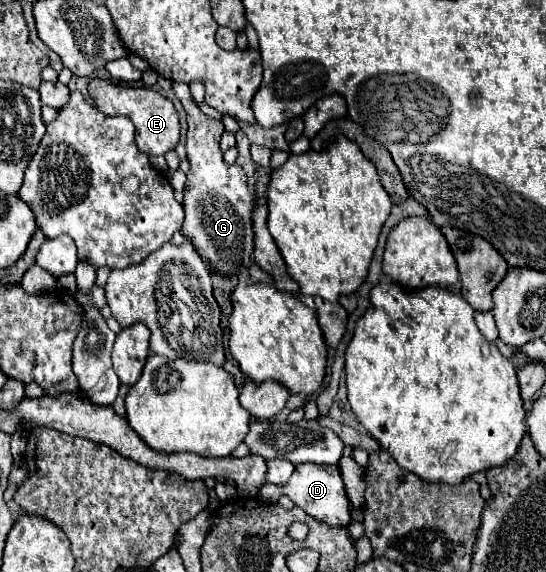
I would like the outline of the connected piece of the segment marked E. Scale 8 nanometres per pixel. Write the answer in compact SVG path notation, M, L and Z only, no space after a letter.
M94 78L88 84L88 94L96 102L96 108L102 110L108 116L126 116L136 126L136 146L140 152L148 156L162 156L168 150L172 150L178 144L180 138L180 122L178 114L174 110L174 104L164 98L162 94L150 90L150 88L132 88L132 86L120 86L112 84L110 80Z

